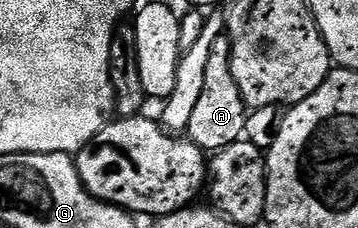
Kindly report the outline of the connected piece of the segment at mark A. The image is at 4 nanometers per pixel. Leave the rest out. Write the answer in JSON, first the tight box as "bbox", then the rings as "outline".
{"bbox":[188,34,248,153],"outline":[[[223,34],[216,37],[216,45],[212,45],[212,53],[208,53],[208,69],[204,73],[204,89],[200,92],[200,101],[192,112],[188,138],[203,153],[223,151],[228,145],[239,142],[245,136],[247,116],[248,108],[236,85],[236,77],[232,77],[230,41]]]}

